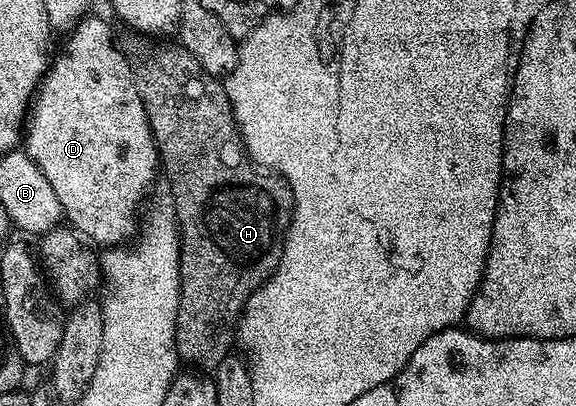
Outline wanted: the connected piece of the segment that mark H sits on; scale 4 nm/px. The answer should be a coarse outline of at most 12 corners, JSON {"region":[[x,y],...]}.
{"region":[[118,45],[180,227],[176,353],[211,371],[292,193],[183,48]]}

